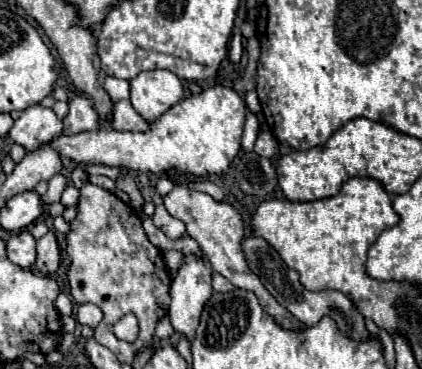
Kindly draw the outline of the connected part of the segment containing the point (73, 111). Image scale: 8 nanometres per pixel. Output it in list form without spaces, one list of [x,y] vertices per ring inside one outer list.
[[[74,96],[68,102],[70,110],[64,118],[64,134],[72,136],[72,134],[80,134],[86,130],[94,130],[98,126],[98,114],[90,102],[90,98],[86,96]]]

